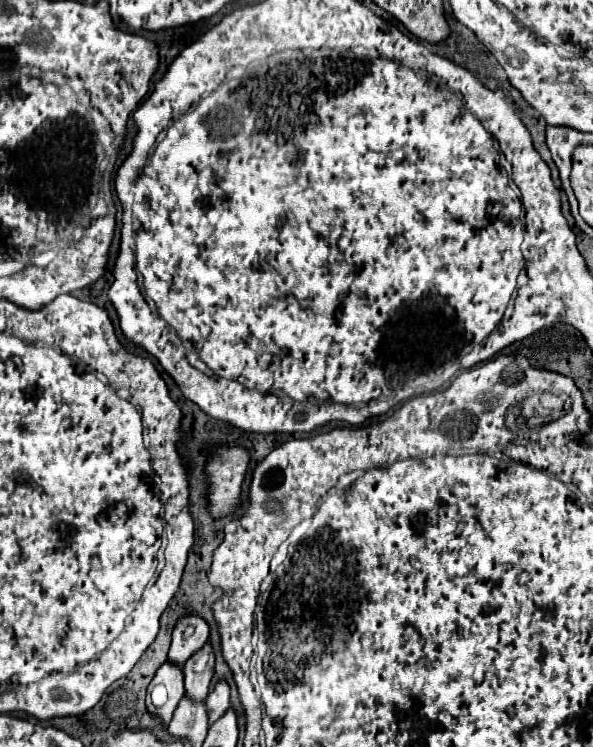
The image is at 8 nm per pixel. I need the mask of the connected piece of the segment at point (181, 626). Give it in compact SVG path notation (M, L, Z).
M185 617L177 623L173 631L173 641L169 649L169 661L183 667L191 655L195 655L209 639L209 625L197 617Z

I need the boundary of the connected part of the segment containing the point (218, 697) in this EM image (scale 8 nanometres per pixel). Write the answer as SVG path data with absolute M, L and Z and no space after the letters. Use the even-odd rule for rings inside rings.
M225 681L217 683L213 693L207 695L205 705L207 705L207 713L209 713L209 725L211 725L219 717L223 717L225 711L229 709L229 685Z

